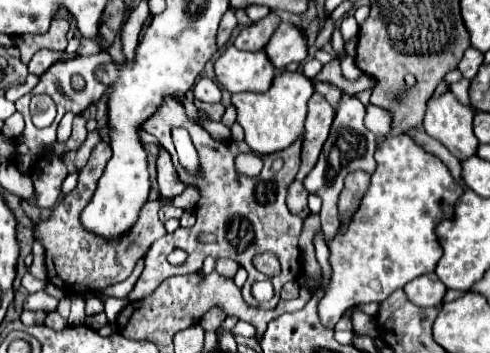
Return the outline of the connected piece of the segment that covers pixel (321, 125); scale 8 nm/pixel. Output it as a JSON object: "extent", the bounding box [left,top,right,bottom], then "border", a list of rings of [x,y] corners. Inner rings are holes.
{"extent":[297,93,335,181],"border":[[[315,93],[309,99],[309,113],[305,119],[305,159],[301,161],[301,169],[297,173],[297,179],[301,181],[317,163],[317,157],[321,153],[321,147],[325,139],[329,137],[331,123],[335,119],[335,109],[327,103],[327,99],[319,93]]]}

